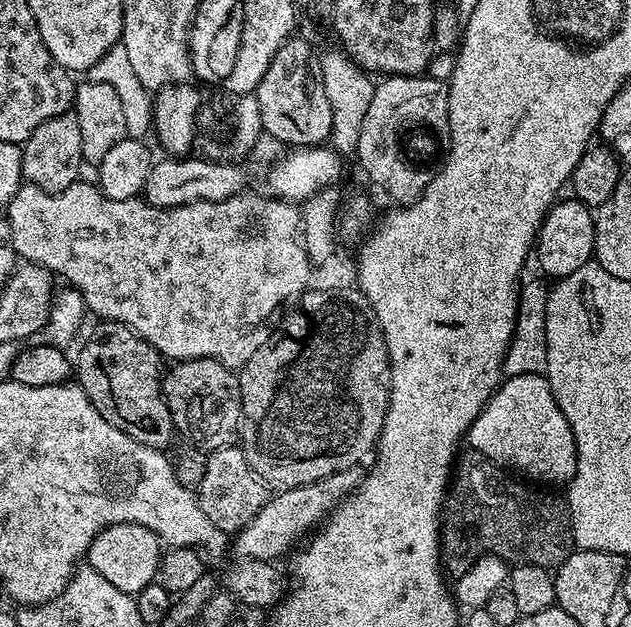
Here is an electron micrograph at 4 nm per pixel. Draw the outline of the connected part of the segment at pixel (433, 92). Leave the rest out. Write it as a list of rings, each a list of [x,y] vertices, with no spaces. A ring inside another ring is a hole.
[[[395,74],[386,76],[375,85],[372,104],[368,104],[368,113],[364,115],[364,124],[360,124],[360,140],[356,159],[362,170],[387,194],[395,198],[395,203],[409,204],[417,202],[428,188],[438,171],[446,164],[450,154],[450,125],[448,124],[448,96],[450,88],[429,76],[413,74]]]

